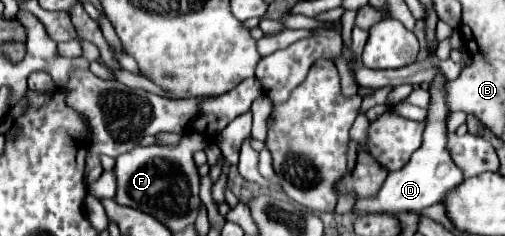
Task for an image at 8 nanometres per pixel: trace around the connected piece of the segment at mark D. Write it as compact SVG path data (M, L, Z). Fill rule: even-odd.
M438 75L434 79L434 83L430 85L432 105L428 111L428 125L424 131L422 147L410 157L410 161L402 169L388 173L386 181L382 183L382 187L378 189L376 195L356 199L356 203L352 207L354 217L362 217L362 215L370 215L370 213L388 213L392 217L396 217L400 213L408 213L408 211L420 213L422 209L426 209L434 203L442 203L446 199L446 195L464 181L462 169L450 159L448 149L446 149L446 139L444 139L446 123L444 123L444 119L448 115L448 107L444 107L444 89L442 89L444 83L446 83L446 79Z

